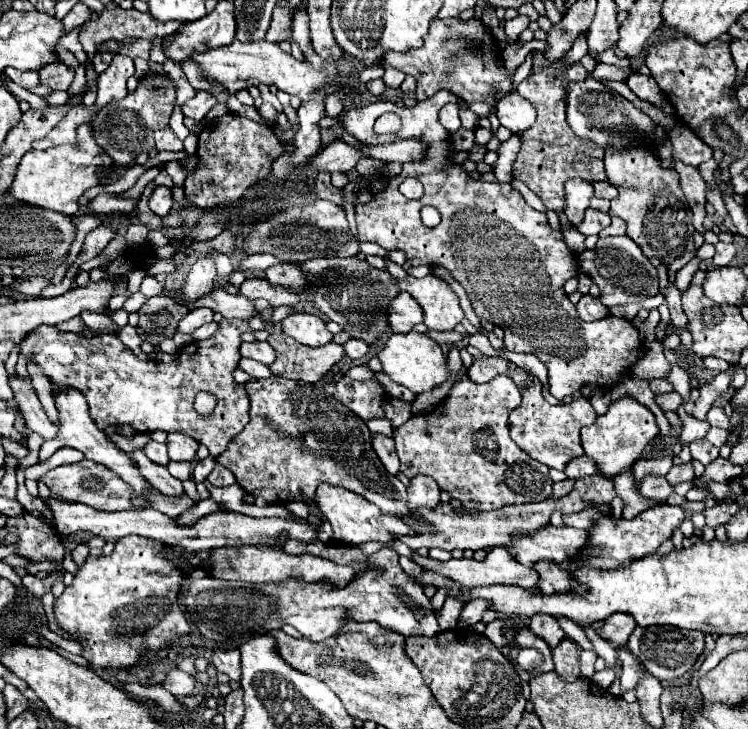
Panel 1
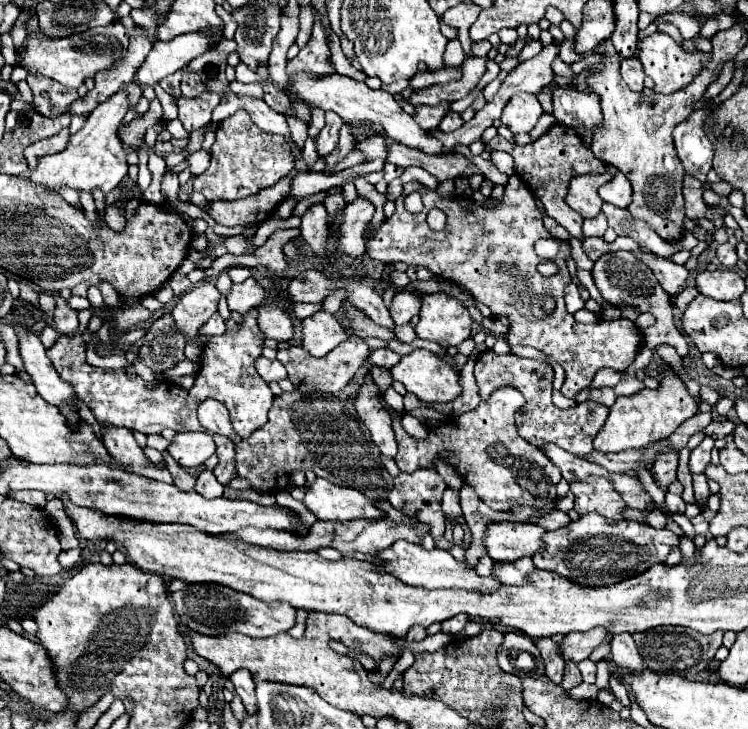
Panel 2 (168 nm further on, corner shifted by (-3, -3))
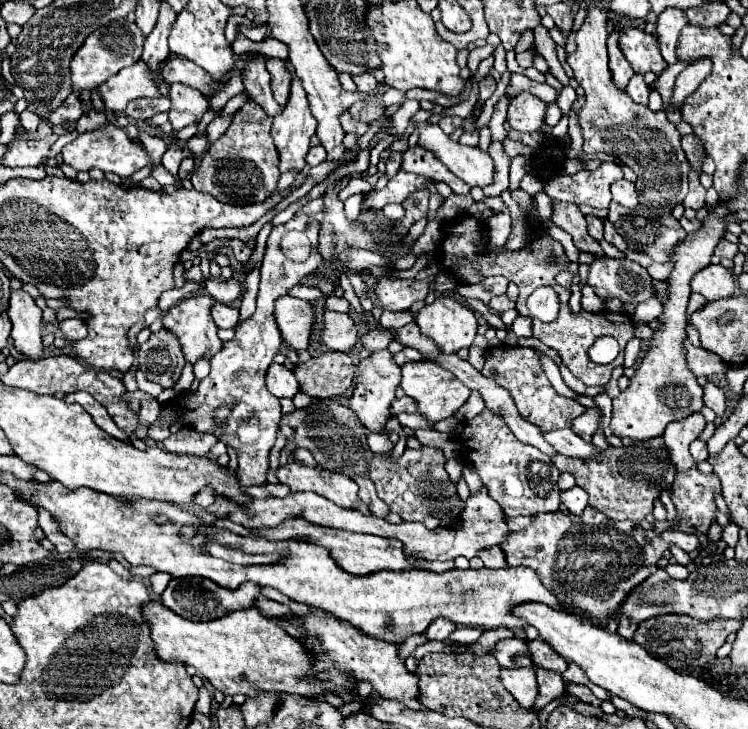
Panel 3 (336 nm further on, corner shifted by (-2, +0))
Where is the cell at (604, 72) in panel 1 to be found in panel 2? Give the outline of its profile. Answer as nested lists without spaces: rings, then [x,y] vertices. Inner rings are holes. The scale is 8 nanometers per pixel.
[[[623,58],[621,60],[621,78],[631,90],[641,92],[643,80],[645,80],[645,72],[641,68],[641,62],[637,58]]]

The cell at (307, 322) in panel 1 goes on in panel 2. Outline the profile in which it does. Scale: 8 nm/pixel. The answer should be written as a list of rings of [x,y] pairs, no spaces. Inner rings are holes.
[[[317,312],[301,322],[301,334],[303,334],[303,350],[307,350],[311,356],[325,356],[331,348],[347,340],[347,334],[343,332],[341,324],[333,314]]]

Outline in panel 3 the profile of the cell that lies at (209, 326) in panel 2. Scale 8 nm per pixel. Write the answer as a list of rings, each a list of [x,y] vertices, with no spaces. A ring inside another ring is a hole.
[[[214,303],[212,317],[220,329],[230,329],[230,327],[236,327],[236,323],[238,323],[238,309],[232,305]]]

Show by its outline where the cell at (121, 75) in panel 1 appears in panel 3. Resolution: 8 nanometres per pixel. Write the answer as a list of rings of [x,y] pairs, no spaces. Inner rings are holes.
[[[106,125],[102,129],[96,129],[96,131],[90,131],[90,133],[84,133],[84,135],[76,137],[76,141],[68,143],[62,149],[62,157],[64,157],[64,163],[74,167],[76,171],[90,171],[90,169],[98,167],[102,171],[112,171],[120,177],[130,177],[138,169],[152,165],[152,159],[146,153],[146,149],[142,145],[134,143],[126,135],[126,131],[122,131],[120,127],[112,127],[112,125]]]

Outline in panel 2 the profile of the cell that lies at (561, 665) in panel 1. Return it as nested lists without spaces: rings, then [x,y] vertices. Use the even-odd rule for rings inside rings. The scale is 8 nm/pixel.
[[[569,660],[569,662],[565,662],[565,676],[563,676],[561,686],[563,686],[565,690],[571,690],[571,688],[577,686],[577,684],[581,684],[581,674],[579,674],[577,664],[573,664],[573,662]]]

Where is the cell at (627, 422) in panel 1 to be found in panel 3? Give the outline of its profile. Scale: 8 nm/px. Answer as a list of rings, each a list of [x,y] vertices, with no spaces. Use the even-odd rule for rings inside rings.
[[[730,195],[726,197],[718,197],[718,205],[708,209],[710,215],[704,219],[702,227],[694,233],[688,233],[686,239],[682,243],[678,243],[674,247],[674,253],[670,255],[670,263],[674,265],[672,273],[668,275],[668,279],[664,279],[664,283],[668,285],[668,299],[662,303],[664,311],[658,319],[660,327],[654,331],[652,339],[650,339],[650,349],[646,351],[642,363],[636,367],[636,375],[630,379],[630,385],[614,399],[614,413],[612,413],[612,421],[610,427],[614,431],[616,437],[628,437],[632,441],[644,441],[644,439],[652,439],[664,433],[666,425],[670,421],[676,419],[684,419],[686,415],[692,415],[694,411],[702,409],[702,387],[696,381],[696,375],[688,369],[686,365],[686,351],[684,351],[684,339],[686,339],[686,325],[688,325],[688,317],[686,317],[686,305],[688,305],[688,297],[692,293],[690,289],[690,279],[692,275],[696,275],[700,269],[704,269],[706,265],[710,265],[710,257],[714,255],[714,249],[718,245],[718,241],[724,237],[726,233],[726,223],[724,217],[730,213],[730,209],[726,207],[726,201],[730,199]]]

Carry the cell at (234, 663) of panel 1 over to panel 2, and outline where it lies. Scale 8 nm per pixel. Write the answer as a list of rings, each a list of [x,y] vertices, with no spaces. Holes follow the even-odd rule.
[[[235,670],[229,680],[235,684],[235,692],[241,696],[245,710],[255,712],[257,710],[257,700],[255,700],[255,682],[251,678],[249,670]]]

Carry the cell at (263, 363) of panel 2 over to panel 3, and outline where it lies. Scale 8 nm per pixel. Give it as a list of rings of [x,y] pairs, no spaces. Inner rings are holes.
[[[278,363],[270,365],[268,375],[266,375],[266,383],[268,383],[270,393],[278,399],[282,399],[282,397],[294,399],[294,395],[300,391],[300,383],[294,377],[294,373],[288,371],[284,365],[278,365]]]

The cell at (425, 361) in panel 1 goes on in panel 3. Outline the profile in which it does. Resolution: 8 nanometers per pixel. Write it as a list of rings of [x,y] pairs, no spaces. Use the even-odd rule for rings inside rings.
[[[408,363],[402,367],[402,389],[408,397],[418,403],[418,413],[424,415],[428,421],[438,423],[442,419],[452,417],[470,397],[470,389],[450,375],[448,369],[440,367],[438,363]]]

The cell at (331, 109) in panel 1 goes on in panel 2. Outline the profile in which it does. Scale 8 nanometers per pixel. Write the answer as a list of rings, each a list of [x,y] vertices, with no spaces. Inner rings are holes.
[[[325,112],[325,120],[327,120],[325,128],[317,136],[317,152],[319,152],[319,156],[329,154],[337,146],[339,130],[345,124],[343,118],[339,118],[339,114],[335,114],[335,112]]]

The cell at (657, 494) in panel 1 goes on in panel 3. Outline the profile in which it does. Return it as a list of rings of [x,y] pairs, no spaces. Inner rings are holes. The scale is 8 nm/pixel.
[[[700,411],[694,413],[694,415],[688,415],[686,419],[672,421],[666,427],[662,437],[664,437],[666,449],[670,451],[670,459],[678,467],[678,471],[696,467],[696,461],[692,459],[692,455],[688,451],[688,445],[702,433],[704,427],[706,427],[706,419]]]

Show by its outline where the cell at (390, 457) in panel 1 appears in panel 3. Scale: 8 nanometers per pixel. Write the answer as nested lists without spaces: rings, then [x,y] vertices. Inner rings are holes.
[[[388,349],[372,353],[368,359],[360,361],[358,365],[358,377],[356,377],[356,387],[350,397],[350,409],[358,415],[364,427],[368,427],[374,433],[380,433],[390,417],[390,403],[394,401],[394,391],[400,385],[400,365],[394,363],[392,353]]]

